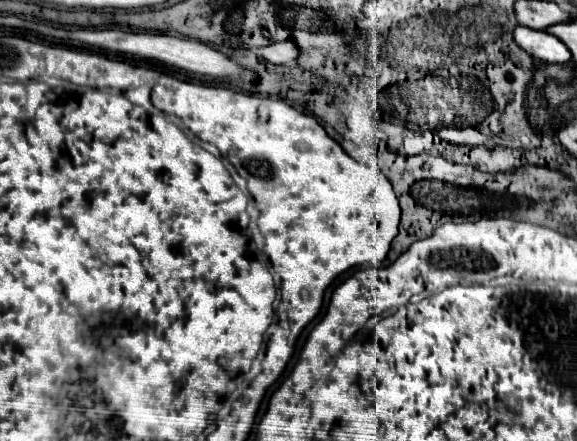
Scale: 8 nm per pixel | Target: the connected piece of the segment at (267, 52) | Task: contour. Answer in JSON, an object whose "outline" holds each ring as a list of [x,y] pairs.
{"outline":[[[288,40],[288,42],[276,42],[270,46],[262,46],[258,54],[272,64],[292,64],[298,58],[298,48]]]}

